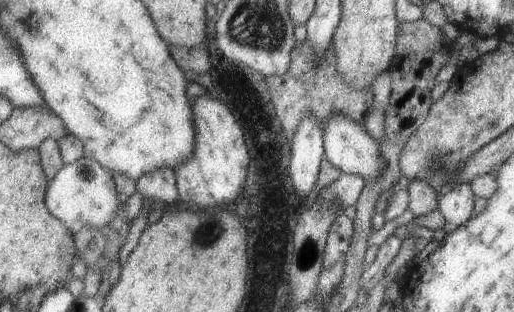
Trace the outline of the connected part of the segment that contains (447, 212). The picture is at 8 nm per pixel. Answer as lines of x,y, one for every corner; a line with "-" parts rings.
468,182
455,185
452,189
444,192
437,199
438,211
449,224
449,228
457,227
462,222
470,219
472,203
475,195

